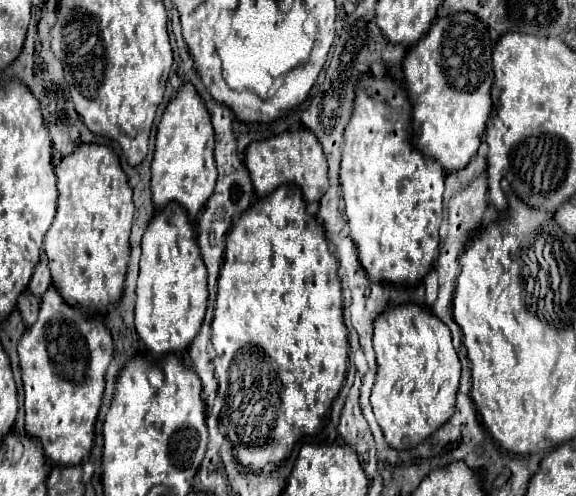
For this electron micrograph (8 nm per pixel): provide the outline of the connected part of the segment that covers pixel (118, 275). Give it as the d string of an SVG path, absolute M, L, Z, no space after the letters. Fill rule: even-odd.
M82 144L78 152L72 156L64 156L56 162L58 176L58 210L54 222L44 238L44 252L48 258L48 268L52 272L52 282L58 286L60 294L68 304L80 306L86 312L104 314L110 304L116 304L122 296L128 256L130 256L130 226L134 218L132 204L132 188L124 170L120 168L120 160L114 150L96 144Z

